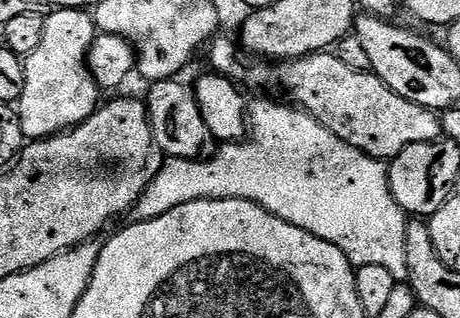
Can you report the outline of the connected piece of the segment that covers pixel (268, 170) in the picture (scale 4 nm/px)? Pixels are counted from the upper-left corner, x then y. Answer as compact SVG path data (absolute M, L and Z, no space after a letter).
M252 100L249 105L249 139L242 143L220 144L212 157L173 157L164 160L164 165L154 170L146 191L135 202L134 216L140 221L148 221L194 201L252 201L265 211L285 219L285 223L293 223L293 227L301 227L301 231L309 231L309 235L317 235L333 243L354 266L385 267L389 275L397 279L406 278L405 227L409 217L391 194L387 178L388 162L365 155L357 151L357 147L349 147L349 143L337 139L333 131L329 131L310 113L287 105Z

